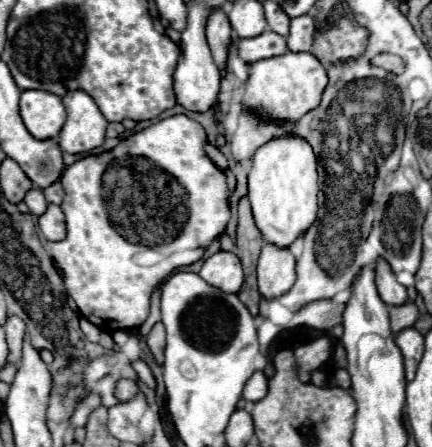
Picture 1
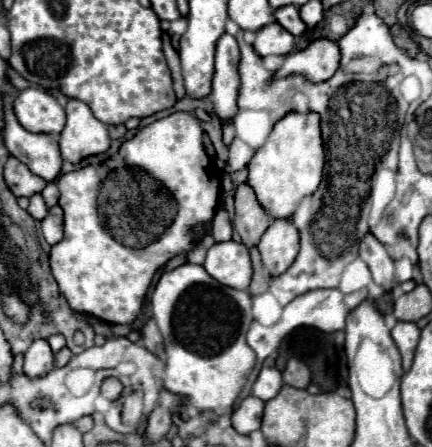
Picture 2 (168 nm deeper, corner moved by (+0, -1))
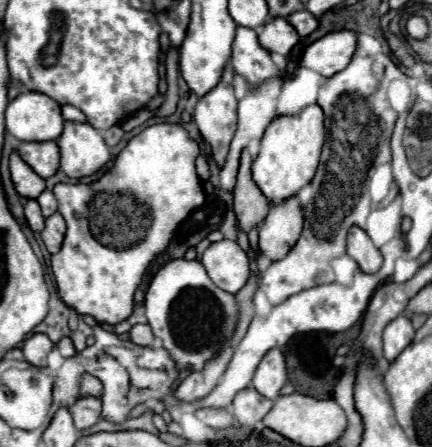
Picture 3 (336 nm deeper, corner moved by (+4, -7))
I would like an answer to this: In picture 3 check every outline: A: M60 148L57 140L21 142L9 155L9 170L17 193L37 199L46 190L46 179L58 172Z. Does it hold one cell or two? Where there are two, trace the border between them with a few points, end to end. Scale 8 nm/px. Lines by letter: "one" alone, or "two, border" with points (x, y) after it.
A: two, border (17, 150), (16, 152), (44, 180)

